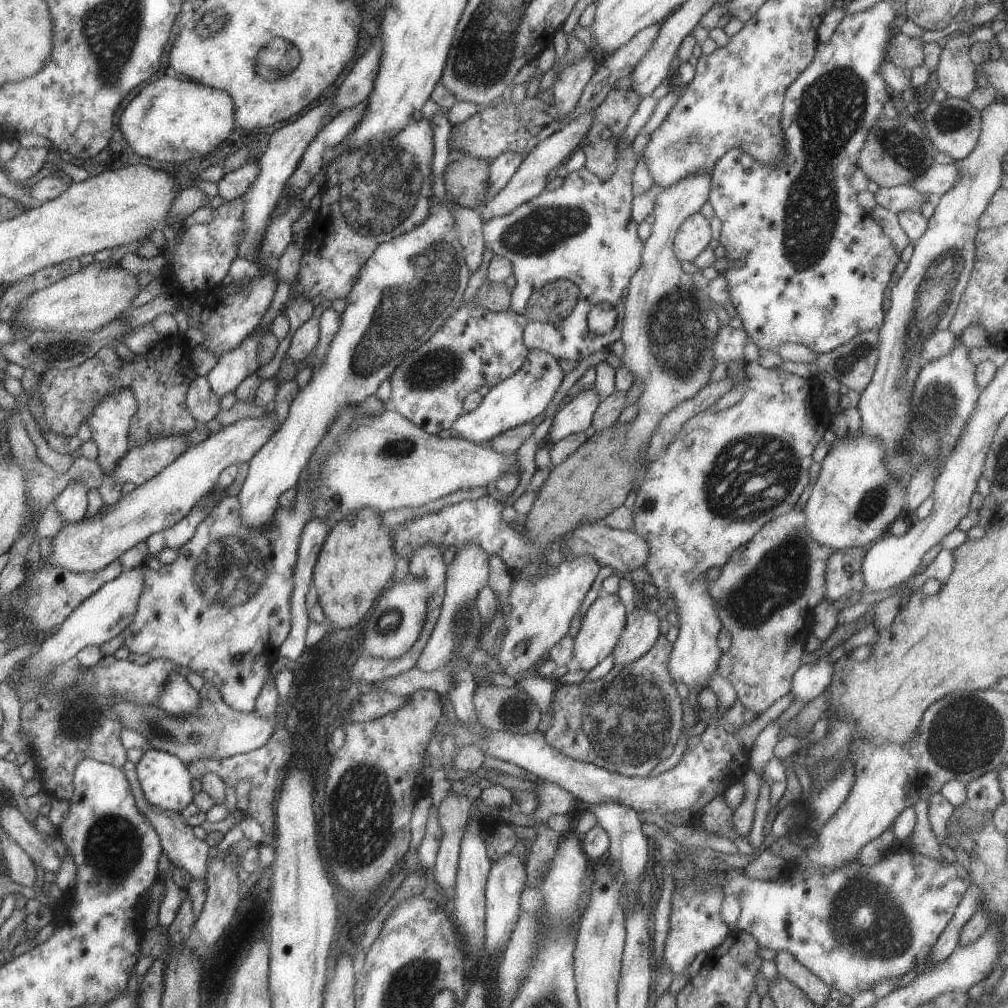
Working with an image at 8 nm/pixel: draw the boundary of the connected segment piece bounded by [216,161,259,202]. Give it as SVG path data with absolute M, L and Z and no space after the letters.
M244 162L239 168L225 173L216 183L219 196L229 202L245 194L245 189L253 184L259 174L258 162Z

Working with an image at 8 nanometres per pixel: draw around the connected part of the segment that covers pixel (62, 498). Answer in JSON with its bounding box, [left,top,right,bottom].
[53,480,87,524]

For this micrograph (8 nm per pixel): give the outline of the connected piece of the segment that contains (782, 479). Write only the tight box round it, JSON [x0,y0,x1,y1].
[631,362,832,696]

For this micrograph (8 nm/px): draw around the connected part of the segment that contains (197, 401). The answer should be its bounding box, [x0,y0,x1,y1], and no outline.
[185,376,219,424]

